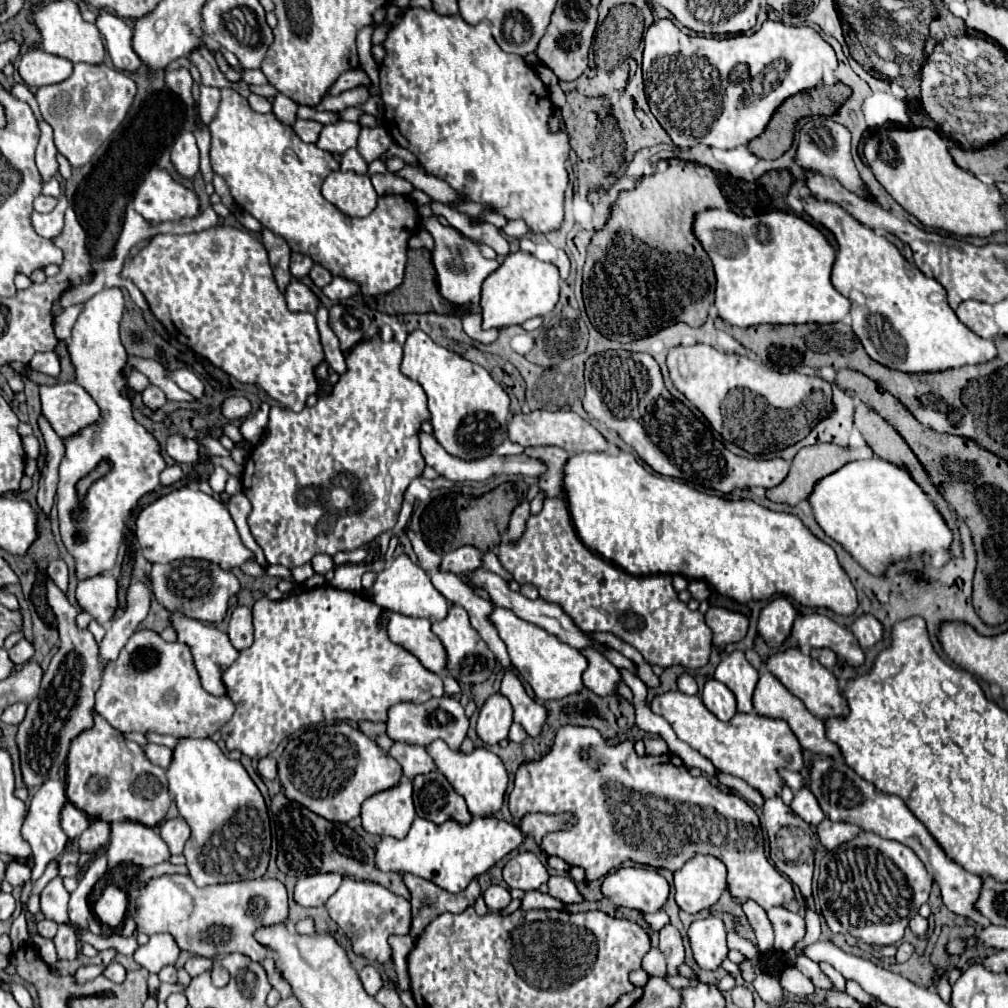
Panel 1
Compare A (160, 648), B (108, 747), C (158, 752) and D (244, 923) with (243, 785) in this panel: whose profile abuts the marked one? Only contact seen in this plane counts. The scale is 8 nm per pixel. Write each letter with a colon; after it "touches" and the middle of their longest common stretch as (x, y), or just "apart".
A: touches (195, 737)
B: touches (166, 785)
C: touches (170, 759)
D: touches (221, 883)

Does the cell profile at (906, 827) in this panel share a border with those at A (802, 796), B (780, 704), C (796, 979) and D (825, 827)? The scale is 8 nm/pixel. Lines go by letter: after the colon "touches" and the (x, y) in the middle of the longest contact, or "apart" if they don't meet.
A: touches (817, 801)
B: touches (830, 757)
C: apart
D: touches (844, 822)

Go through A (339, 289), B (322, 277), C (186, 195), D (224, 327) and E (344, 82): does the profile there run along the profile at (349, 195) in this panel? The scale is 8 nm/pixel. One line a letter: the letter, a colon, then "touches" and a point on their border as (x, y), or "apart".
A: apart
B: apart
C: apart
D: apart
E: apart

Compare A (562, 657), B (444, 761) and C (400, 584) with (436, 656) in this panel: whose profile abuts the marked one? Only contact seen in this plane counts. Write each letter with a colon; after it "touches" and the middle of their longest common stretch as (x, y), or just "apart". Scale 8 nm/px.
A: apart
B: apart
C: touches (410, 615)

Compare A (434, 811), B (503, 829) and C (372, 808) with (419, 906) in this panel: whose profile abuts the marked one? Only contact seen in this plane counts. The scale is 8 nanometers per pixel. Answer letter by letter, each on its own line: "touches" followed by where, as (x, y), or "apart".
A: apart
B: touches (439, 885)
C: apart

